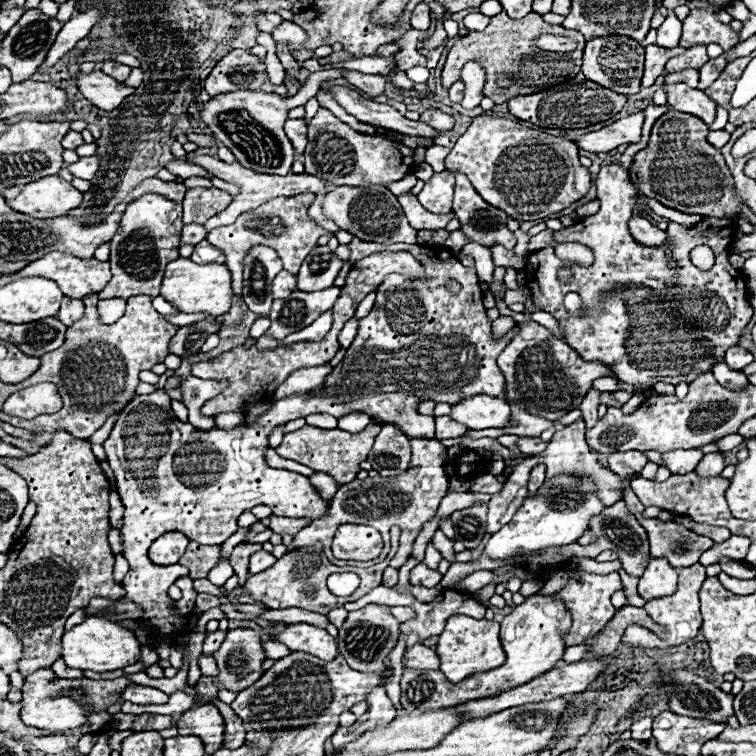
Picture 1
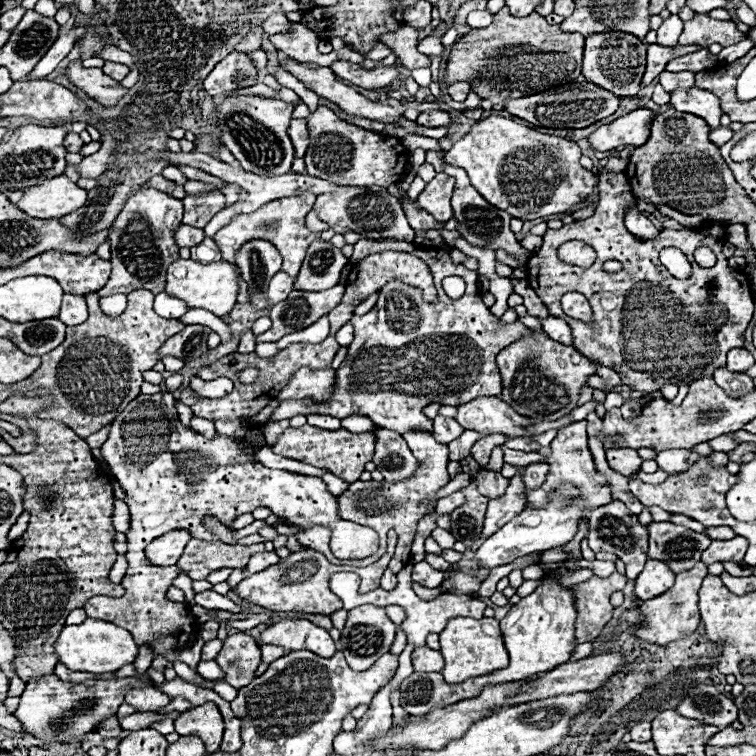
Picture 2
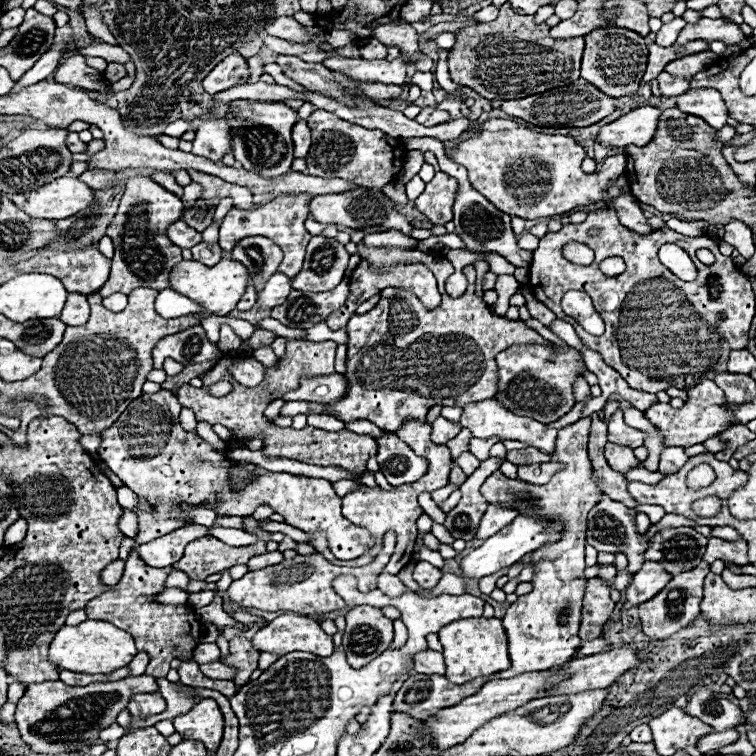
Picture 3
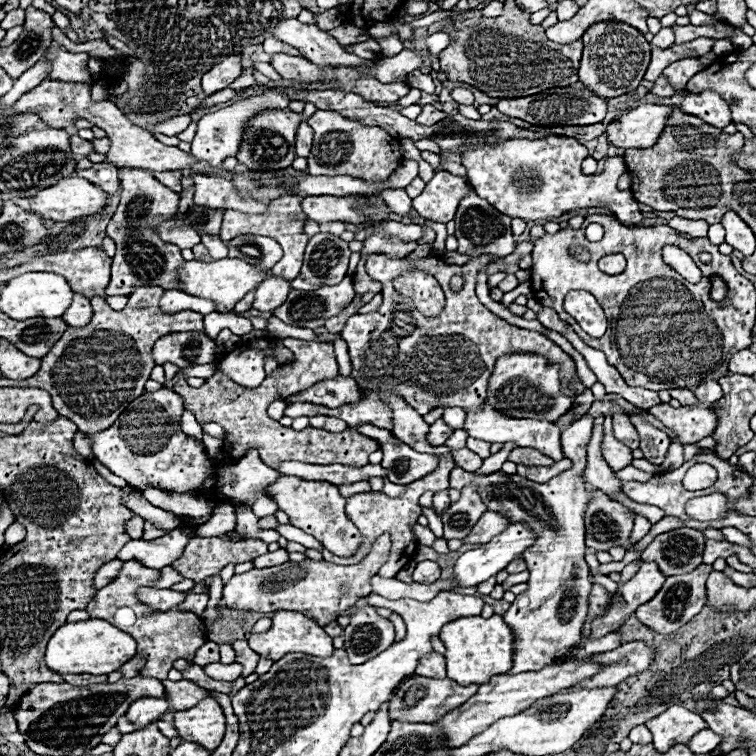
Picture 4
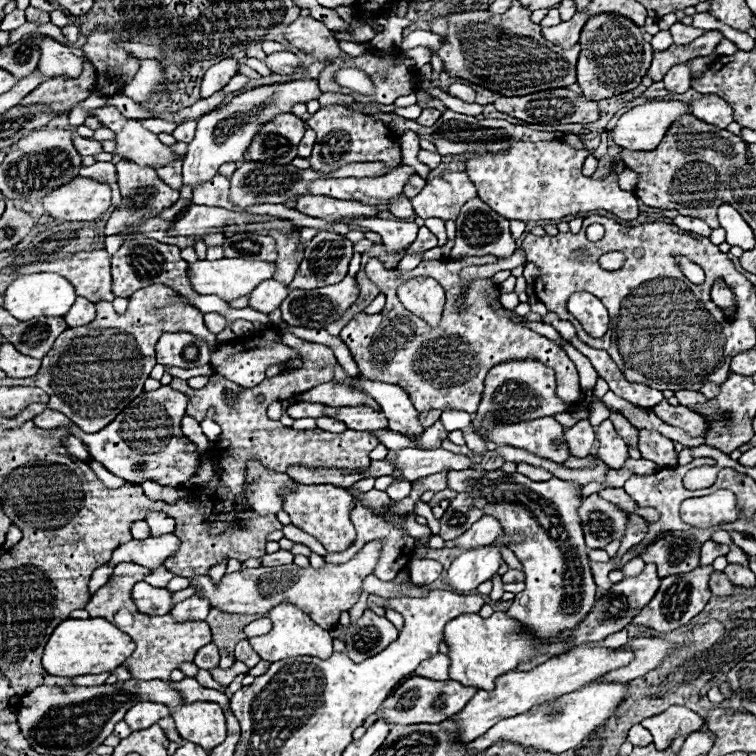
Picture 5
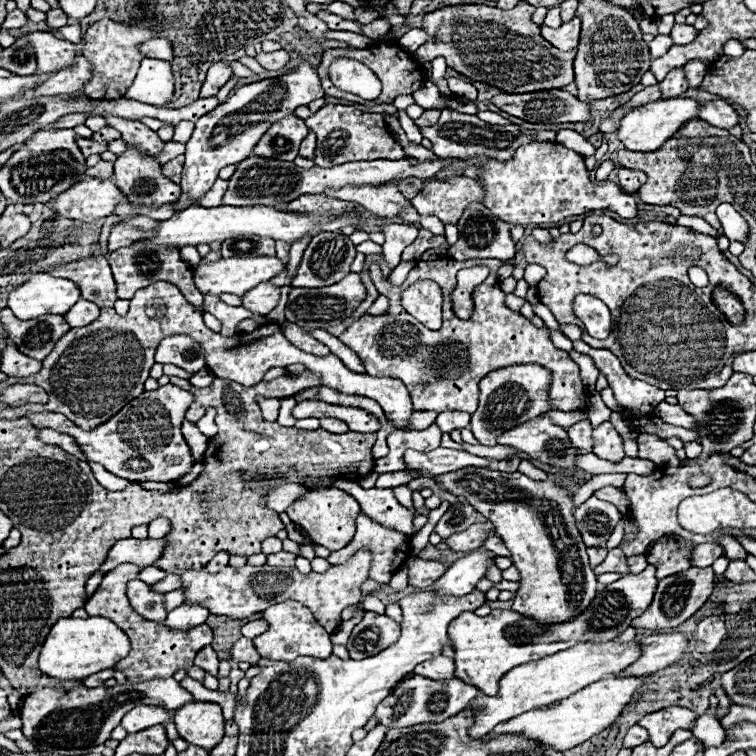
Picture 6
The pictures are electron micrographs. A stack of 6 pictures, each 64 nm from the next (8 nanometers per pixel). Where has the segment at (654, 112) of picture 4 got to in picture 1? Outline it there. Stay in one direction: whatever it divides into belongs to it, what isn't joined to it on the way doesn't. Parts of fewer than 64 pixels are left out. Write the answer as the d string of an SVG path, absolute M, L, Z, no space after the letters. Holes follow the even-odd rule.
M644 110L642 112L634 112L626 118L616 120L610 126L604 126L602 130L584 134L576 140L576 144L582 150L600 154L600 152L610 152L614 148L618 148L620 144L634 144L640 142L642 136L642 124L644 124Z

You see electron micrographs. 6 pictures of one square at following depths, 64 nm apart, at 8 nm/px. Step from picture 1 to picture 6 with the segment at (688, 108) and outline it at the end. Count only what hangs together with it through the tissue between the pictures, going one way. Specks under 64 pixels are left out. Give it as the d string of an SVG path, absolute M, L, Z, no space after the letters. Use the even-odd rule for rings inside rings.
M716 100L716 102L704 102L702 104L702 112L700 112L700 120L716 126L716 128L724 128L730 130L734 126L738 126L742 122L742 116L724 100Z

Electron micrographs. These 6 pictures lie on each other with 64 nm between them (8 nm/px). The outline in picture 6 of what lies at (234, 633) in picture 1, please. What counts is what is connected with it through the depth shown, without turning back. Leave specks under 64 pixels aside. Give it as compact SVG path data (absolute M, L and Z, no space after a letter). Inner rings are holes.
M242 636L240 640L234 642L230 654L232 654L232 662L236 662L236 664L238 664L238 662L256 664L258 658L260 658L258 652L256 652L256 648L254 648L254 642L252 642L250 638L246 638L246 636Z

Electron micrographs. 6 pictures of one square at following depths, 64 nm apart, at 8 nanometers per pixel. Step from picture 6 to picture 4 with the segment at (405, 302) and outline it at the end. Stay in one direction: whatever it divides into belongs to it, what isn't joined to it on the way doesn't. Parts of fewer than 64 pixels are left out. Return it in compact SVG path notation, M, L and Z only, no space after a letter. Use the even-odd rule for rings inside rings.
M411 271L394 279L396 291L412 299L424 316L438 316L444 308L444 292L434 276L422 271Z

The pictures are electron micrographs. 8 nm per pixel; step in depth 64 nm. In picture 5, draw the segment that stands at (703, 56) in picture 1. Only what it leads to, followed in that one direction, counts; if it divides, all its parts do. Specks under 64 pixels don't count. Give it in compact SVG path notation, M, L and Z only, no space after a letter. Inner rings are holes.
M678 64L666 72L662 82L670 94L684 94L690 88L690 80L692 76L690 76L688 64Z

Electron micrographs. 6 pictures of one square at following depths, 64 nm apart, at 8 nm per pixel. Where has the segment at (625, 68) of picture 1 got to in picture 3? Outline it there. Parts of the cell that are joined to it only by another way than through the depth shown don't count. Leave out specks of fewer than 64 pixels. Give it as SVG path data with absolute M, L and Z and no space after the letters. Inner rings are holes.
M600 28L584 36L586 48L582 56L582 78L596 86L606 96L630 96L640 88L646 64L648 64L648 46L642 36L626 28Z

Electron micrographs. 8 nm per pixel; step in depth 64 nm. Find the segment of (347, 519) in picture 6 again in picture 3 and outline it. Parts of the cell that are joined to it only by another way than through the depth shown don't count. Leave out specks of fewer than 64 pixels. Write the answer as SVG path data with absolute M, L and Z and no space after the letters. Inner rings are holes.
M170 390L142 394L138 400L132 400L126 412L122 412L122 416L102 432L98 454L106 466L138 496L144 496L150 504L162 500L156 514L136 512L140 532L134 538L135 544L150 542L172 532L174 528L182 528L182 524L190 524L190 520L178 510L180 502L188 502L210 504L218 514L230 516L250 516L256 506L270 504L290 526L300 528L306 534L326 532L328 546L340 560L358 558L374 546L372 536L364 528L354 526L342 516L342 498L336 496L332 484L326 480L260 470L260 476L254 482L246 484L238 492L230 490L228 468L234 466L234 462L208 446L200 436L182 430L178 422L178 398Z

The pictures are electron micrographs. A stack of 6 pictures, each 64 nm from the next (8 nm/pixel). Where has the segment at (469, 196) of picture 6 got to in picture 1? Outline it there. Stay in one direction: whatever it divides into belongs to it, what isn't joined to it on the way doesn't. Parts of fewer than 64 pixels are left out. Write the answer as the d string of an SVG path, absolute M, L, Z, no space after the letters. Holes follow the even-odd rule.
M450 172L434 174L422 192L418 194L420 204L432 214L450 214L452 208L452 192L454 192L454 176Z

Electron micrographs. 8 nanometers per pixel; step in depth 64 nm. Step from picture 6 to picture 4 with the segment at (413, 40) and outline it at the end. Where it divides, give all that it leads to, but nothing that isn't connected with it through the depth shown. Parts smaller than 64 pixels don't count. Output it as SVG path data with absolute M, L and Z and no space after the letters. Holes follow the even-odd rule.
M436 32L436 34L430 34L430 36L422 36L422 42L426 44L426 50L430 54L440 54L442 48L450 46L450 36L446 36L444 32Z

